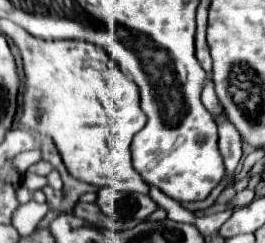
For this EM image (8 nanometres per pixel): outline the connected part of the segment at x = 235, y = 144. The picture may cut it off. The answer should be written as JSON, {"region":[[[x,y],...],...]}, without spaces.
{"region":[[[221,118],[221,120],[217,120],[217,124],[219,124],[219,150],[221,150],[221,156],[225,162],[225,170],[227,170],[227,174],[233,174],[239,160],[243,158],[241,136],[229,120]]]}

